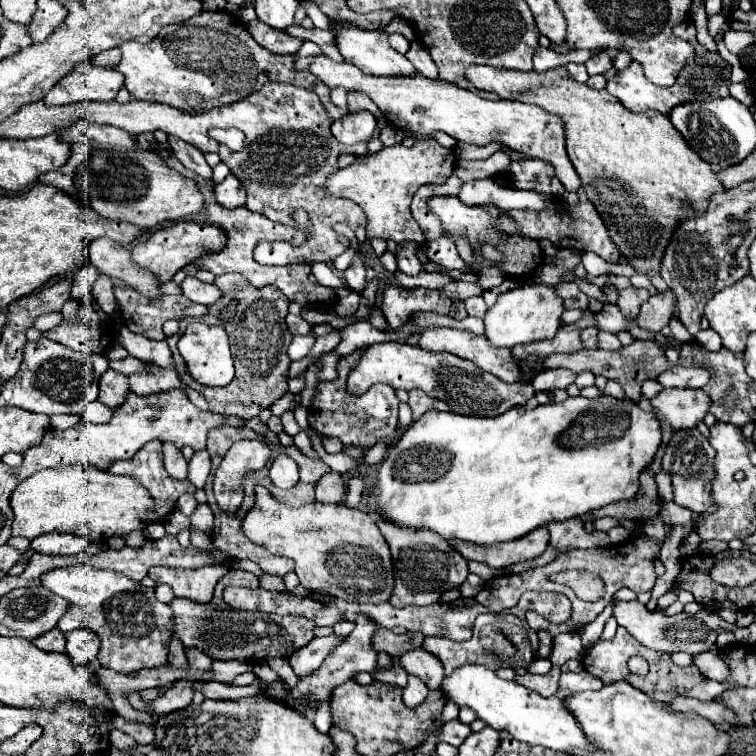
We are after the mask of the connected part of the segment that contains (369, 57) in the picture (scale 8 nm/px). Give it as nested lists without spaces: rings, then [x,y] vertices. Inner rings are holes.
[[[331,20],[331,30],[335,32],[335,44],[341,52],[341,56],[355,64],[357,68],[361,68],[365,74],[373,74],[373,76],[411,76],[415,74],[413,64],[399,52],[395,52],[389,42],[387,42],[389,34],[383,30],[363,30],[357,28],[349,22],[333,22]]]

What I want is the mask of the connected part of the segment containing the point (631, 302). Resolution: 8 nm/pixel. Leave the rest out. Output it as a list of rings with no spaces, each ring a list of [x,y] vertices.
[[[627,288],[627,290],[621,290],[619,292],[619,300],[617,300],[617,306],[621,310],[621,314],[625,318],[637,318],[637,312],[641,308],[641,304],[649,298],[649,292],[647,290],[637,290],[637,288]]]

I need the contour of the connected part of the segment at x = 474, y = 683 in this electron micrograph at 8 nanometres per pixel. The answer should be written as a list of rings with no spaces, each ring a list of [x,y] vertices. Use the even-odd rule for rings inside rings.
[[[467,664],[463,668],[457,668],[449,678],[443,680],[443,694],[459,706],[473,708],[483,722],[487,722],[495,730],[509,732],[513,738],[521,742],[545,746],[557,752],[567,752],[569,748],[593,750],[593,746],[585,740],[581,726],[571,716],[565,704],[565,700],[573,696],[573,692],[567,688],[559,688],[553,696],[543,698],[541,694],[531,692],[511,680],[501,680],[499,676],[495,676],[491,668]]]

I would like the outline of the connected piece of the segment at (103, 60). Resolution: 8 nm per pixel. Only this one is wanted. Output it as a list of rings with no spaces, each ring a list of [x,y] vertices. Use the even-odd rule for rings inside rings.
[[[119,48],[105,50],[105,52],[101,52],[101,54],[97,54],[97,56],[93,58],[93,62],[95,62],[97,66],[115,66],[119,60],[121,60],[121,50],[119,50]]]

